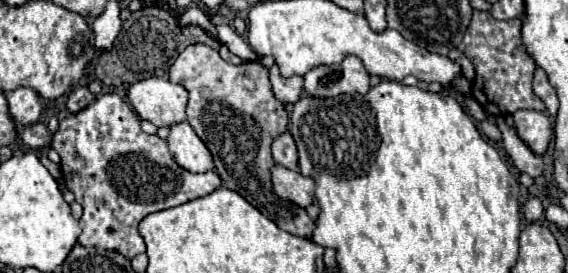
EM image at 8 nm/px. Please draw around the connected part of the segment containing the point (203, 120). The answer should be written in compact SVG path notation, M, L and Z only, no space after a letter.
M194 44L170 66L170 80L188 90L188 122L208 146L214 158L214 172L222 178L222 184L246 198L282 230L310 238L316 224L308 218L306 210L280 200L272 190L270 170L274 160L270 144L276 136L286 132L288 112L272 94L268 70L260 62L242 62L240 66L228 64L210 46Z

